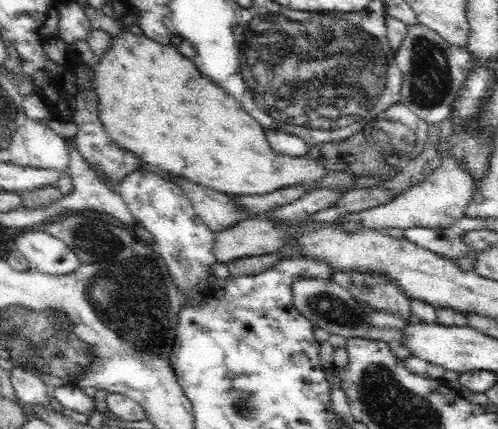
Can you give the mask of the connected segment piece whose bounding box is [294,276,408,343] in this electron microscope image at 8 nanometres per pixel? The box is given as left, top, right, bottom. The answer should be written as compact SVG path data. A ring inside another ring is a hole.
M300 277L295 278L294 292L296 292L296 309L308 317L315 327L322 328L330 334L340 334L344 338L367 338L368 340L384 341L390 343L401 337L401 330L408 322L396 314L378 312L365 304L353 299L353 296L332 278L326 277Z

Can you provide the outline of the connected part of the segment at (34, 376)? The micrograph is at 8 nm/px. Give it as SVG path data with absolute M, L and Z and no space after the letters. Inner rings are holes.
M23 366L10 370L10 382L16 398L22 403L48 403L50 398L40 375Z

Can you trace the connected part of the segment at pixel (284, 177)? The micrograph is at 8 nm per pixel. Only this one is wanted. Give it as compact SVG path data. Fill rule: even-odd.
M124 28L120 37L114 38L110 50L102 56L95 64L96 71L96 86L97 96L100 102L100 121L104 125L104 129L108 131L113 139L116 139L116 143L120 143L120 146L128 151L136 153L136 155L142 158L147 167L154 168L160 167L166 172L174 173L176 175L182 175L192 182L196 182L209 189L214 189L216 192L230 195L260 195L272 194L272 191L286 190L291 188L304 188L312 189L318 182L321 182L323 178L328 176L328 167L326 166L323 158L311 157L306 154L304 156L288 156L276 152L268 143L265 130L262 125L250 114L246 114L242 110L242 106L230 96L226 94L224 90L220 90L218 86L214 86L208 78L204 78L200 74L199 70L194 68L195 64L189 58L186 58L183 54L176 52L173 46L164 46L151 39L145 38L143 35L136 36L129 30Z

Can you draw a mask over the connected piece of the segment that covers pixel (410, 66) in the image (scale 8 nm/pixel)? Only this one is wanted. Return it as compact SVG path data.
M408 24L406 38L395 51L395 61L403 74L402 102L415 115L430 123L444 122L469 69L469 56L465 47L450 47L442 38L424 24Z

